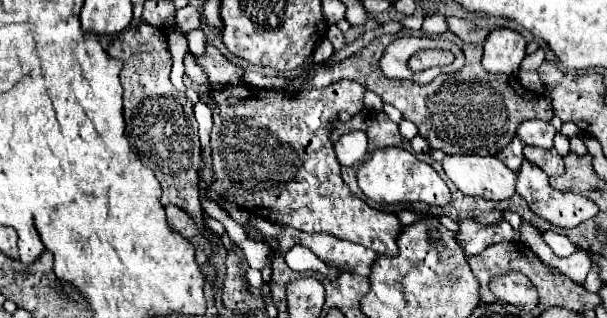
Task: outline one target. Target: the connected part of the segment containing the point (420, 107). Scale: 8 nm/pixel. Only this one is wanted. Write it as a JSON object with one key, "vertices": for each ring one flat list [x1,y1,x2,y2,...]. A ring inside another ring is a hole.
{"vertices":[[380,36,374,38,362,52,350,56,334,66,324,64,308,64,306,72,294,80,298,90,324,88,342,78,350,78,360,82,364,88,376,92,386,104,392,104,402,112,404,118,412,120,418,126,422,138,428,140,430,148,438,148,446,154,498,154,502,148,510,144,516,136,518,124,524,120,550,120,554,110,550,102,526,90,518,76,514,74,490,74,482,68,482,44,466,44,462,42,462,52,466,56,464,68,456,74,440,74,430,84,416,84,410,80,392,80,386,78,380,70,380,58,386,46,398,36],[310,74,310,78,306,78]]}

